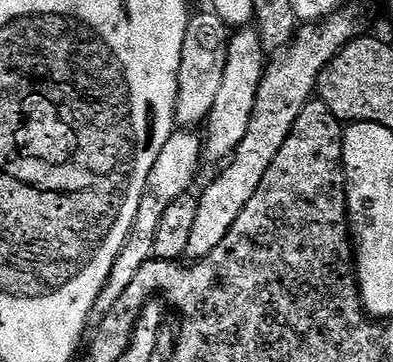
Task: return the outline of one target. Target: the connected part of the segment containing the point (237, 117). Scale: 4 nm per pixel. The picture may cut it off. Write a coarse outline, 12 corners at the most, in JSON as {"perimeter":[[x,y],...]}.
{"perimeter":[[254,26],[228,41],[204,150],[230,158],[269,62]]}

